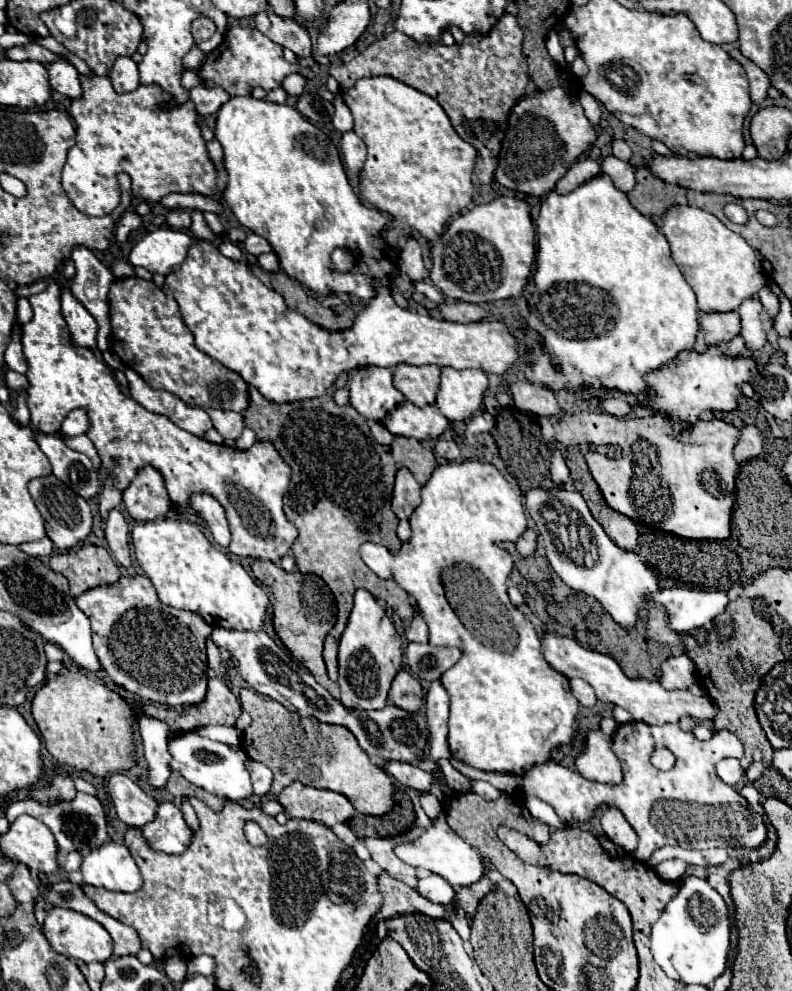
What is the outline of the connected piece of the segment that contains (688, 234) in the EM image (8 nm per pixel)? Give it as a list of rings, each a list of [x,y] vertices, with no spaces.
[[[668,207],[662,217],[662,233],[672,247],[674,263],[678,265],[678,269],[698,297],[698,309],[704,313],[734,311],[746,297],[758,295],[760,287],[766,283],[762,265],[754,249],[738,233],[730,231],[718,217],[708,211],[702,211],[700,207]]]

